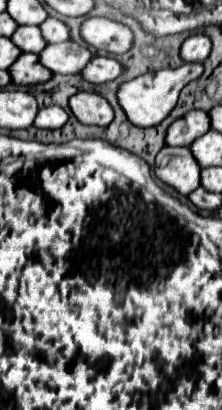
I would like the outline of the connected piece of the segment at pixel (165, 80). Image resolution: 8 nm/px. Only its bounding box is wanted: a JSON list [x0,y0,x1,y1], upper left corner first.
[116,63,204,127]

